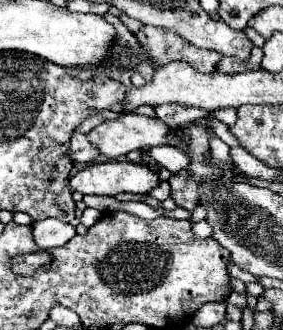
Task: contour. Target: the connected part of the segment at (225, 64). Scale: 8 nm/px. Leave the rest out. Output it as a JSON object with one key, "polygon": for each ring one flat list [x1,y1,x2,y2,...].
{"polygon":[[254,48,250,62,240,62,236,58,224,56,216,64,216,70,222,72,222,74,238,74,238,72,246,72,246,70,256,70,256,68,260,68,260,60,262,60,262,50,260,48]]}

